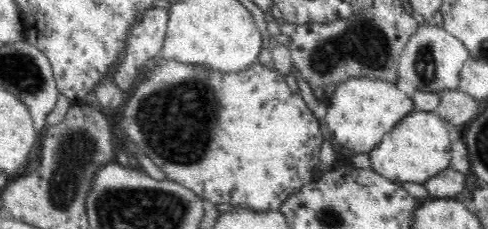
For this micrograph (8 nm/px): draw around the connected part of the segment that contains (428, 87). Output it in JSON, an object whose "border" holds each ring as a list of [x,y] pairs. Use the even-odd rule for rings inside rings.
{"border":[[[425,19],[421,20],[417,32],[401,50],[396,73],[419,91],[442,93],[444,90],[457,90],[461,68],[469,57],[471,55],[461,40],[450,35],[443,27],[438,27],[431,19]]]}

